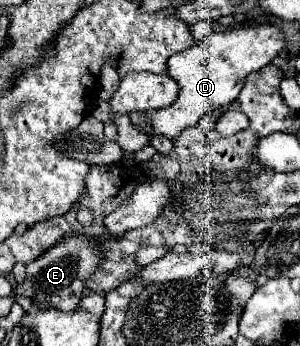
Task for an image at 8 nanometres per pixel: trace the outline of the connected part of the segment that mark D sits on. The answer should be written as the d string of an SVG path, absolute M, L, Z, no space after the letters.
M246 26L240 30L212 32L208 38L196 42L196 46L174 54L168 60L170 78L180 84L180 94L174 104L148 112L148 120L152 124L154 134L162 134L166 138L178 136L184 128L194 126L206 112L226 106L236 100L240 94L244 80L250 72L260 70L270 64L284 50L284 34L276 26Z

